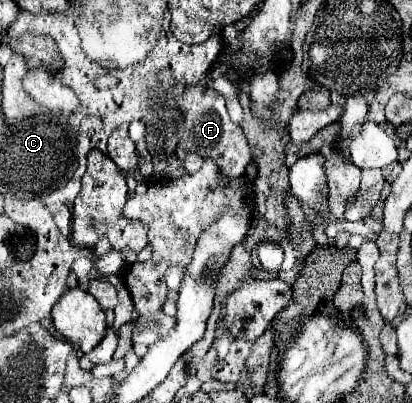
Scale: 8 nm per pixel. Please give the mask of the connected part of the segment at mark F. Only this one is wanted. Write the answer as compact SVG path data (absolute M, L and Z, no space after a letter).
M197 84L183 92L179 108L183 110L179 142L203 158L213 158L227 178L243 176L245 166L251 162L251 148L243 136L243 130L231 122L225 108L225 98L217 90Z

